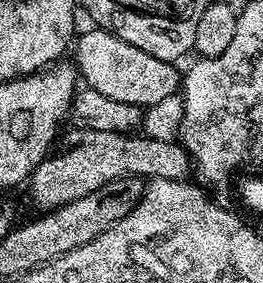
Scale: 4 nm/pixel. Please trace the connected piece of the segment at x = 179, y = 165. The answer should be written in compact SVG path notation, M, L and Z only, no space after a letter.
M87 130L86 136L83 137L82 143L78 143L75 147L67 149L63 155L55 154L53 157L47 157L39 163L34 170L32 178L29 180L30 195L34 198L34 203L39 208L39 212L45 213L54 211L57 207L68 205L72 201L76 201L80 197L88 197L88 193L96 193L104 185L108 185L117 179L123 179L129 175L137 175L139 177L147 177L151 180L155 179L181 179L185 180L186 175L192 168L192 158L181 142L169 139L168 141L156 141L149 137L141 137L136 133L122 134L120 132L98 132Z

